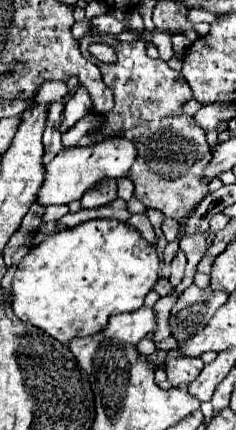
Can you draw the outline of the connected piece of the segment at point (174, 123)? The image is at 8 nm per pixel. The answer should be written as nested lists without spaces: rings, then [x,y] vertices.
[[[86,34],[80,40],[80,52],[100,68],[104,84],[116,98],[116,106],[104,114],[104,120],[92,132],[104,138],[122,136],[138,144],[138,160],[128,172],[128,178],[134,182],[134,198],[146,208],[156,208],[174,220],[188,216],[208,192],[208,186],[202,184],[202,172],[212,158],[202,128],[198,128],[192,116],[182,112],[184,102],[192,98],[190,86],[164,60],[148,58],[144,40],[114,40],[110,46],[118,50],[118,64],[102,64],[90,56],[88,46],[92,42],[94,34]]]

